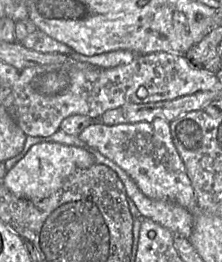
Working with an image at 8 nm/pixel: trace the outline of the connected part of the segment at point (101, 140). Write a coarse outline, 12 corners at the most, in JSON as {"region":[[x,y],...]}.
{"region":[[97,122],[78,137],[146,197],[195,214],[169,122]]}

